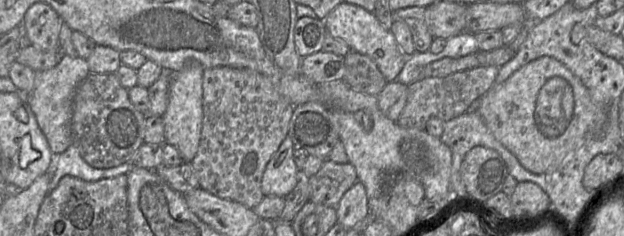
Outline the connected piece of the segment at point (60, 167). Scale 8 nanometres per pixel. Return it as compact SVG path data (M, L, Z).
M72 144L66 151L55 158L51 169L51 181L49 183L48 193L58 186L59 181L64 176L72 176L84 181L95 182L101 179L127 175L131 166L131 163L124 163L117 167L107 169L91 167L81 157L77 147Z

